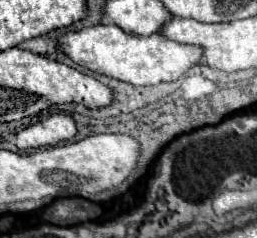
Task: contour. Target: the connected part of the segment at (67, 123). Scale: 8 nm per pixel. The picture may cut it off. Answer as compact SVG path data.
M51 114L51 118L39 120L25 130L17 132L17 148L41 148L41 146L55 146L59 142L71 140L77 134L75 120L69 114Z

